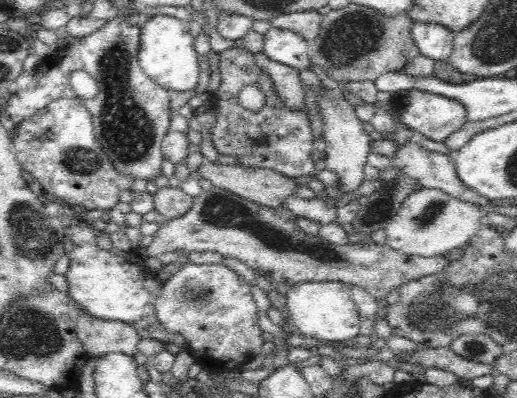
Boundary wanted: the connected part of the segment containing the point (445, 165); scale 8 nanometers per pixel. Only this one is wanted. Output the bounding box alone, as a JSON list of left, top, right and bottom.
[393,140,496,214]

